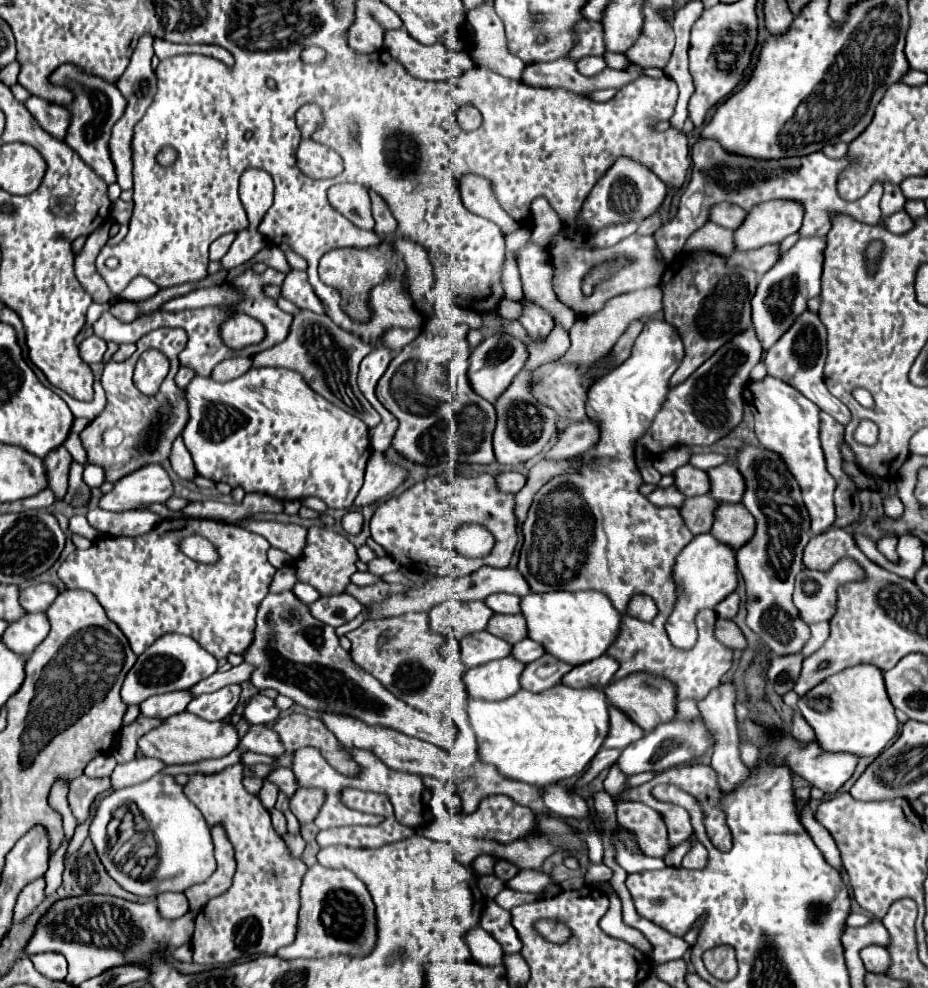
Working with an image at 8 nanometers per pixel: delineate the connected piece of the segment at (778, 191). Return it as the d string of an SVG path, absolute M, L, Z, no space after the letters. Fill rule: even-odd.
M698 140L692 146L692 178L688 188L684 190L678 206L678 214L666 222L656 234L658 250L662 252L666 264L672 264L678 254L682 254L688 236L702 228L702 220L708 218L710 208L720 202L738 204L744 210L768 200L796 200L806 208L804 224L800 228L800 236L826 236L830 232L830 210L836 214L848 214L864 224L880 224L880 198L882 184L872 184L870 192L854 202L842 200L836 192L836 180L842 168L848 166L846 156L842 160L830 160L822 152L814 152L802 158L782 158L782 160L752 160L728 154L714 140Z

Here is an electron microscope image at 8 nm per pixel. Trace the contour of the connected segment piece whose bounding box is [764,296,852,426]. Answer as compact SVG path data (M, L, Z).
M820 296L808 300L807 308L809 310L802 312L798 316L798 320L794 320L790 330L766 352L764 362L766 362L766 368L768 368L770 376L786 380L790 386L794 386L806 398L810 398L820 410L828 412L836 422L846 426L852 418L850 410L846 408L846 404L842 404L836 396L832 396L828 392L828 388L824 384L824 378L822 378L822 370L824 370L824 362L826 362L826 328L820 322L820 316L817 312L819 307Z

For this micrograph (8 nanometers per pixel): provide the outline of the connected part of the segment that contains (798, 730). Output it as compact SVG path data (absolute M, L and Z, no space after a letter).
M794 710L794 716L792 716L792 734L798 736L802 742L808 742L810 738L814 738L814 730L804 722L798 710Z

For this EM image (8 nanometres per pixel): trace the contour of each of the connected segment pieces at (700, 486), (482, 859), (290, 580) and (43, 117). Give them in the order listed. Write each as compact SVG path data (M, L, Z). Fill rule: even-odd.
M682 466L674 472L676 476L676 488L684 494L684 496L702 496L710 492L710 478L704 470L696 468L696 466Z
M480 854L474 862L472 862L472 868L476 874L480 876L486 876L486 874L492 874L494 872L494 864L496 864L496 858L488 856L488 854Z
M284 566L280 570L276 570L276 576L272 580L272 588L270 592L284 592L284 590L292 590L294 584L298 582L294 566Z
M28 98L26 108L48 134L64 139L70 123L70 113L65 107L50 104L42 98Z

